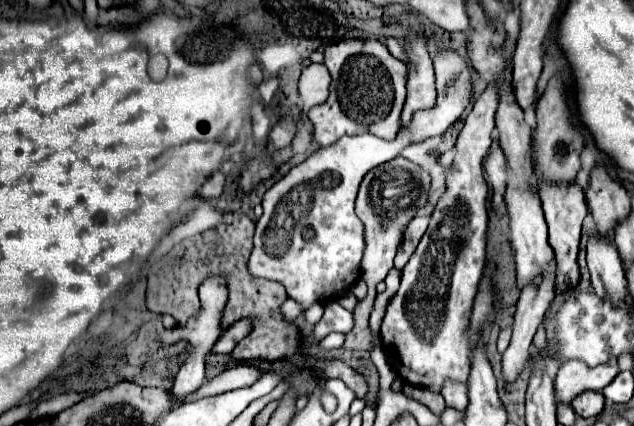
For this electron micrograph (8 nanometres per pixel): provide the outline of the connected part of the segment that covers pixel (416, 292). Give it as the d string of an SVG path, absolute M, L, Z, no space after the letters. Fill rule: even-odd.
M490 82L484 94L474 104L472 112L464 120L464 128L456 142L456 156L454 156L454 172L446 178L446 192L436 204L432 214L428 232L422 236L416 252L412 254L410 262L402 270L402 282L396 296L390 300L384 322L382 322L382 348L390 366L400 374L400 378L408 384L424 386L434 392L440 392L442 382L446 378L466 382L470 374L470 348L468 336L464 334L468 328L468 316L472 308L472 300L476 296L478 282L482 278L484 262L486 262L486 230L488 230L488 210L486 210L486 196L488 184L484 180L484 158L488 156L492 138L490 132L496 128L496 110L500 100L500 84Z

